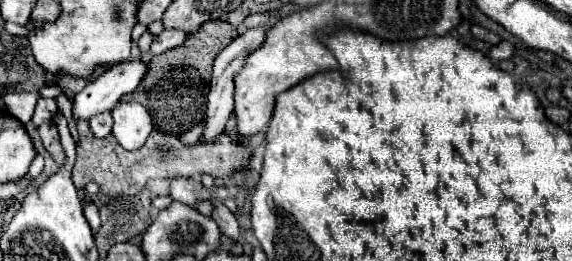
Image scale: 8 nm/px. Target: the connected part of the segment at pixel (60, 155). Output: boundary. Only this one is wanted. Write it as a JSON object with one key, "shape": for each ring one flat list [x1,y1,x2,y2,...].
{"shape":[[44,122,40,128,38,128,38,134,44,142,44,148,50,152,50,156,54,158,54,162,58,162,58,166,62,168,66,164,66,152,60,144,60,136,58,136,58,130,56,130,56,124,54,122]]}

